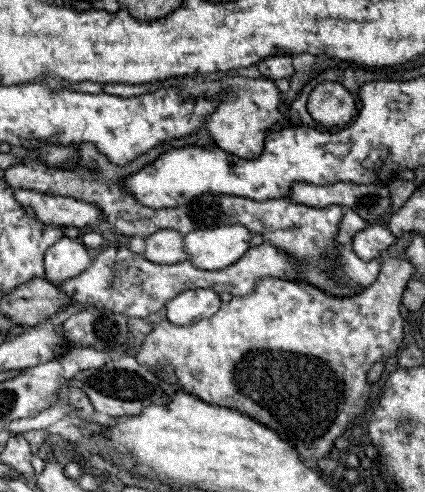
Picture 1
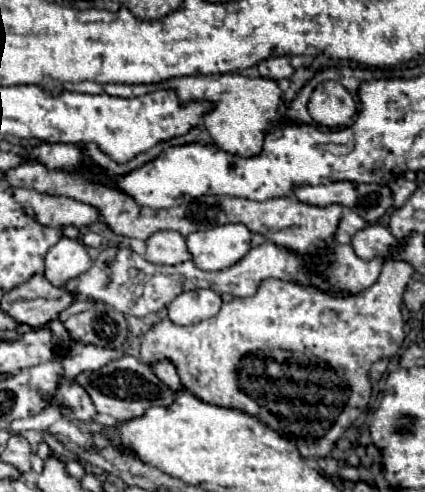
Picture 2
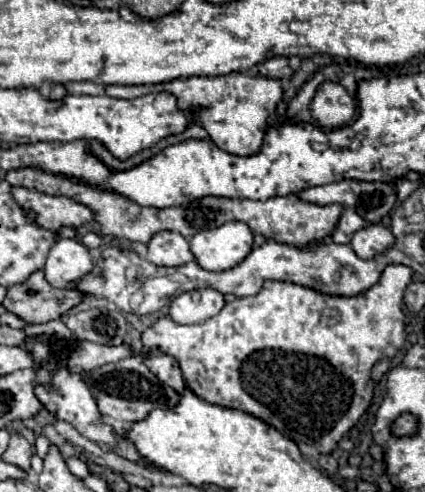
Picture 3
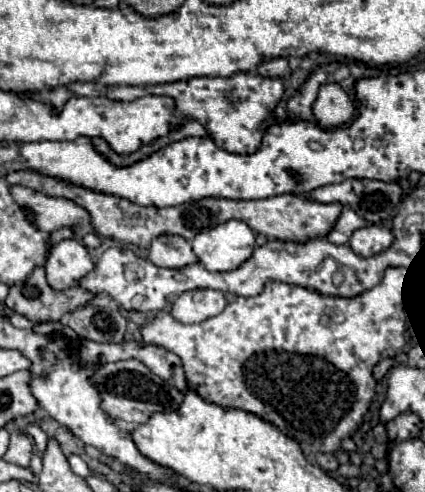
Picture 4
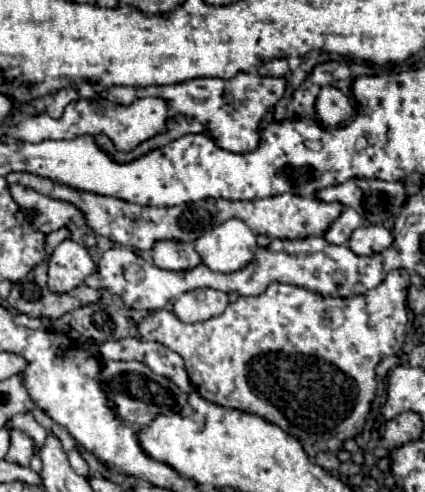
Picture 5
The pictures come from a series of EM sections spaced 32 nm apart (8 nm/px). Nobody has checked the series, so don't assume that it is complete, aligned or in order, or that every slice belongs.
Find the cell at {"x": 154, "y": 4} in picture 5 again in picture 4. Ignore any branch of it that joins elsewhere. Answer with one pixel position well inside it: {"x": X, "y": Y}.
{"x": 149, "y": 1}

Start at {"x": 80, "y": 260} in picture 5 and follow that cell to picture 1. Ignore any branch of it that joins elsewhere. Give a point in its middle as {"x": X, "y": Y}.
{"x": 67, "y": 258}

